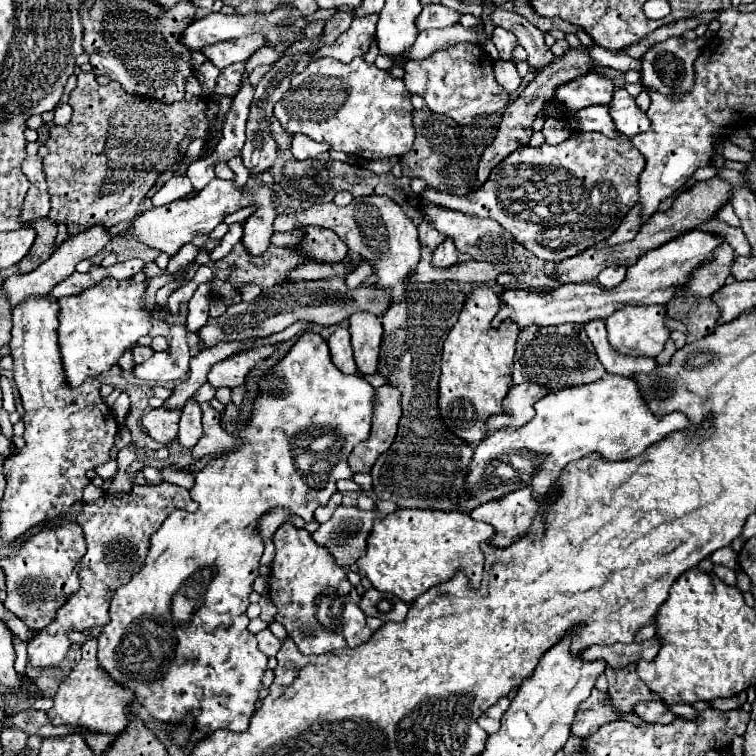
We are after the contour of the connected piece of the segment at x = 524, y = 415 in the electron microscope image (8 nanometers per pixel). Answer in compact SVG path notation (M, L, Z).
M525 382L519 386L511 386L505 400L503 400L503 412L493 414L487 420L487 434L503 428L503 426L521 426L527 424L533 416L533 404L547 394L547 388L541 388L537 384Z

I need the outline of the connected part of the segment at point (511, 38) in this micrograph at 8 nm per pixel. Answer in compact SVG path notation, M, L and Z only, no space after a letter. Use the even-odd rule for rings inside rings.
M495 26L495 30L493 30L493 38L491 38L491 40L493 40L493 44L497 46L501 60L509 60L513 48L517 46L517 38L515 38L515 34L509 32L509 30L505 30L505 28L501 28L501 26Z

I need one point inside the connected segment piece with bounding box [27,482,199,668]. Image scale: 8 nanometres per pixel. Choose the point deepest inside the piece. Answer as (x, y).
(117, 532)

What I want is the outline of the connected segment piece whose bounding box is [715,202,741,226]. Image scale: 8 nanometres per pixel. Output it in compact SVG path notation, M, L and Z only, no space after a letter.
M725 202L725 204L717 210L715 218L717 218L717 220L723 220L723 222L727 222L727 224L731 224L731 226L739 226L739 224L741 224L741 220L737 218L731 202Z

